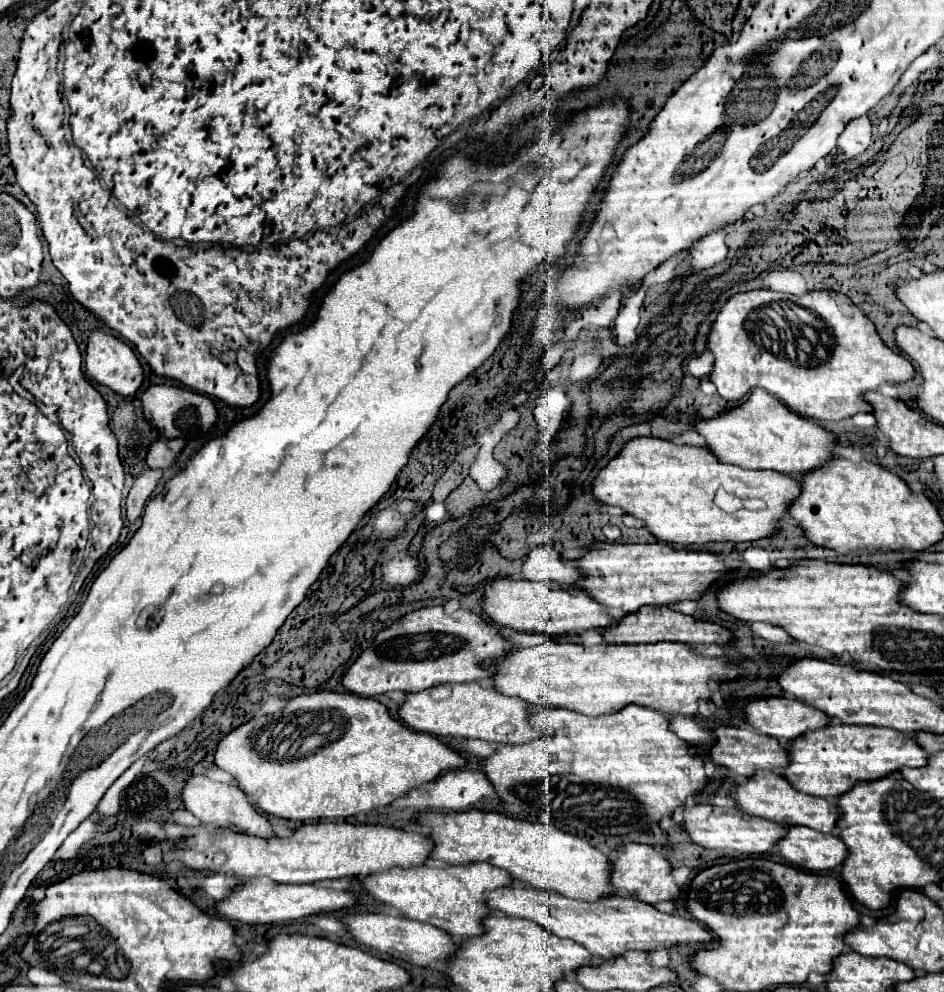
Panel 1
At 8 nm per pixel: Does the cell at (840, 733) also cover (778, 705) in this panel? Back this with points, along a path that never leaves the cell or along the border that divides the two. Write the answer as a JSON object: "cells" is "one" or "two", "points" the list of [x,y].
{"cells":"two","points":[[786,744],[789,741],[795,741],[796,738],[812,730],[823,729],[823,727],[830,723]]}

